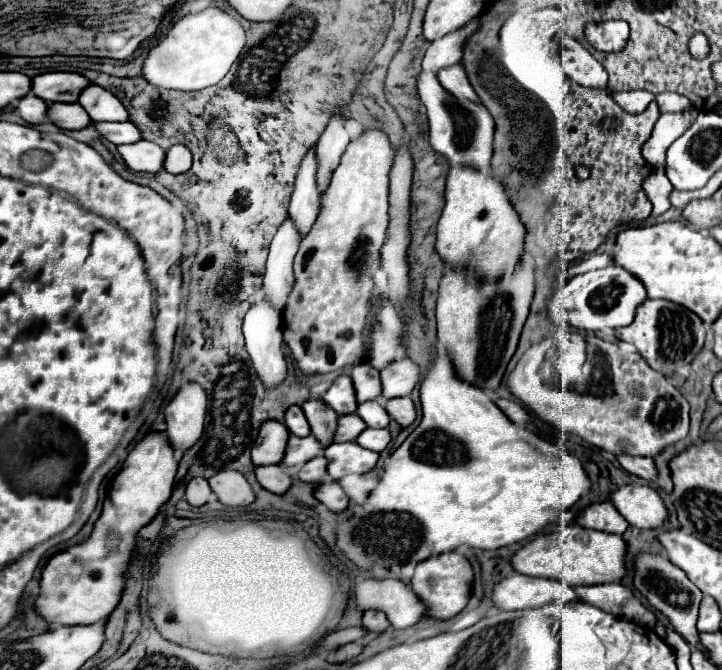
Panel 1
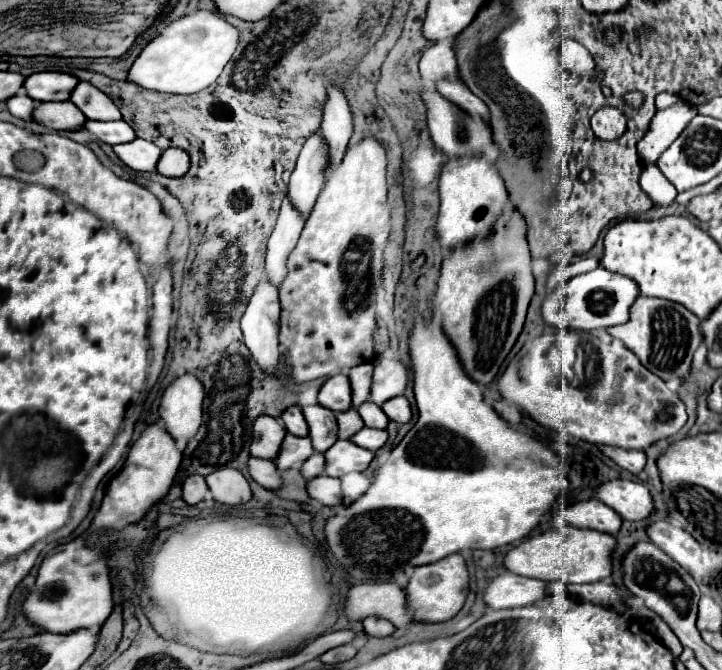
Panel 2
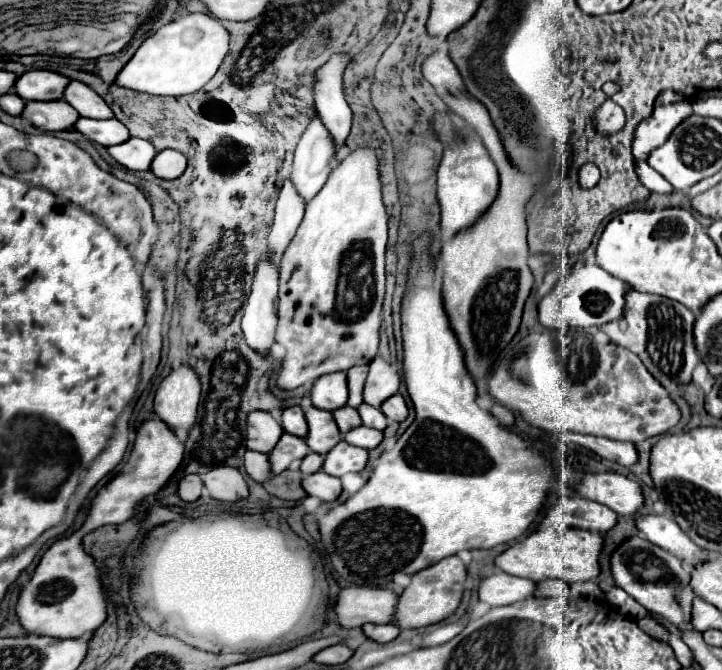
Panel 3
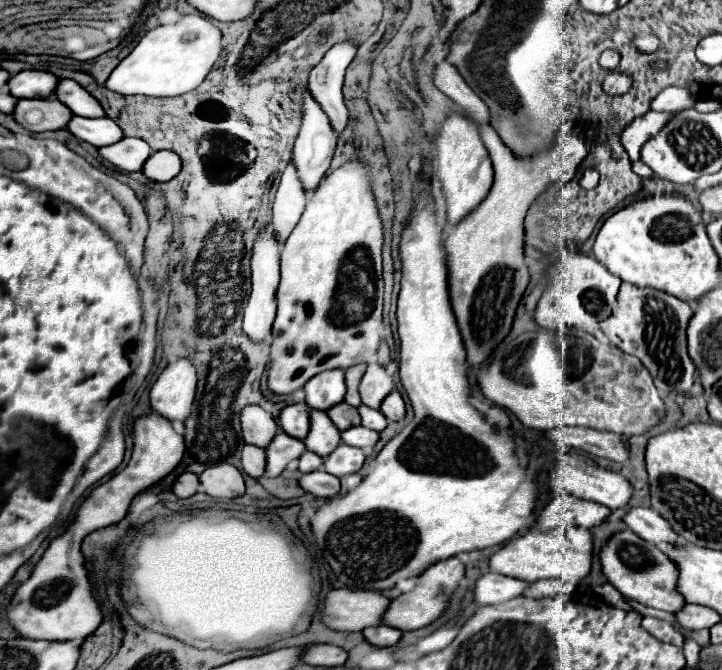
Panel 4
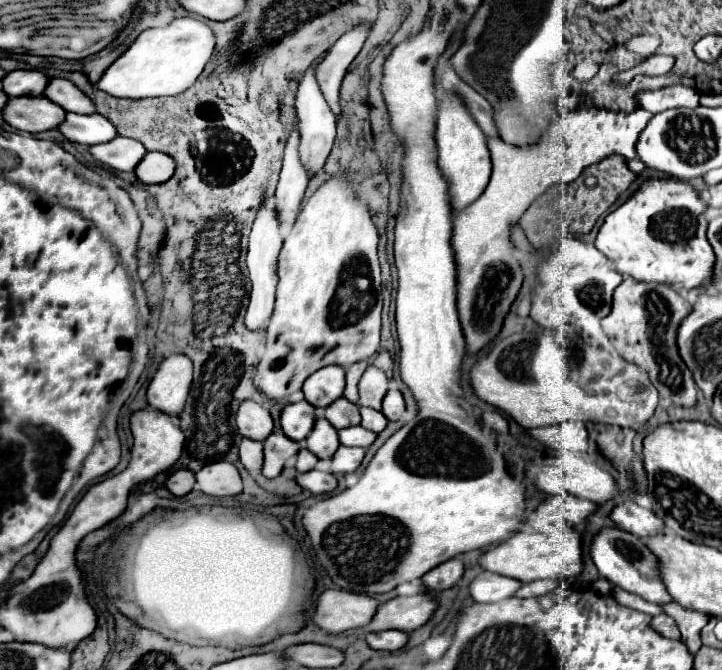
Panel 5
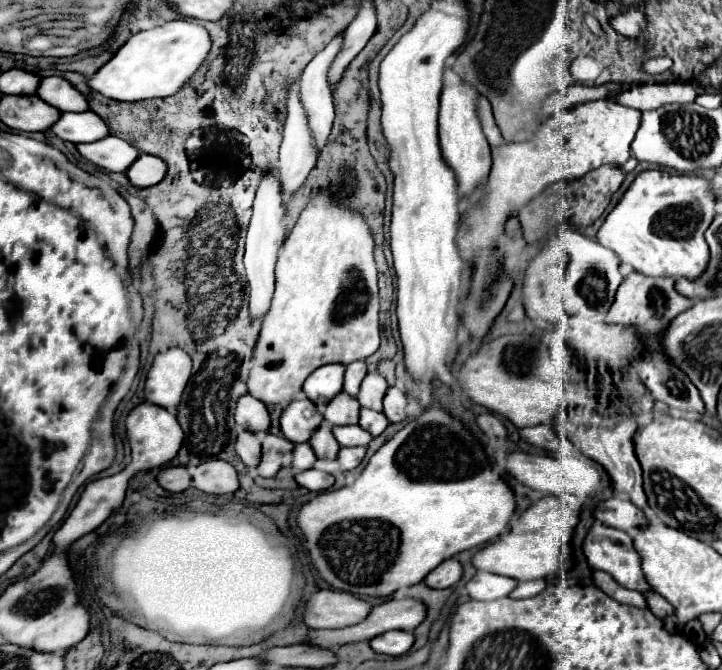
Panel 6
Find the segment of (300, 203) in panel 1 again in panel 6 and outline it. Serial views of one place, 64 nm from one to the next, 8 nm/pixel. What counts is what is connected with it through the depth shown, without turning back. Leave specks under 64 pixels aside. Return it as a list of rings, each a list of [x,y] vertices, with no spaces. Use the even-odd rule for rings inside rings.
[[[344,32],[338,34],[318,56],[312,58],[312,62],[304,68],[304,74],[300,78],[300,96],[308,110],[308,122],[310,130],[316,138],[316,148],[322,150],[322,146],[328,142],[332,120],[334,120],[334,104],[332,104],[332,90],[328,84],[328,68],[332,60],[338,56],[344,42]]]

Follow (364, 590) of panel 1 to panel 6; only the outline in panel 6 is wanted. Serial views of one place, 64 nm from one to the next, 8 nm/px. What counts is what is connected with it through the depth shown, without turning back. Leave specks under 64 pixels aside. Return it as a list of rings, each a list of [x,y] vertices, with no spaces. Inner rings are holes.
[[[318,590],[306,600],[304,624],[308,628],[346,628],[362,622],[370,604],[340,590]]]

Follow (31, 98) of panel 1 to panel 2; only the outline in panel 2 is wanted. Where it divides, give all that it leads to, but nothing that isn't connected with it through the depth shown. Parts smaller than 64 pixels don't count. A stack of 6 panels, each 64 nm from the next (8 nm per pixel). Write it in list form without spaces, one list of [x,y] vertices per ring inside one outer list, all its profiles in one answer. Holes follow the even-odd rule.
[[[18,94],[18,96],[12,96],[6,100],[6,108],[12,116],[16,118],[22,118],[22,120],[32,120],[32,110],[36,108],[36,100],[30,100],[26,94]]]

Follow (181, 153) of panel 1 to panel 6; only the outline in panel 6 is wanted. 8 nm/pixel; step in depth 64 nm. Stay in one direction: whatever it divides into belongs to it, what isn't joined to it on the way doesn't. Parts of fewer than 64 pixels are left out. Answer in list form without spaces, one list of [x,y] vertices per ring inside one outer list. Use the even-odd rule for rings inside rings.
[[[140,154],[132,166],[126,170],[126,176],[132,186],[136,188],[148,188],[158,184],[166,174],[166,164],[150,154]]]

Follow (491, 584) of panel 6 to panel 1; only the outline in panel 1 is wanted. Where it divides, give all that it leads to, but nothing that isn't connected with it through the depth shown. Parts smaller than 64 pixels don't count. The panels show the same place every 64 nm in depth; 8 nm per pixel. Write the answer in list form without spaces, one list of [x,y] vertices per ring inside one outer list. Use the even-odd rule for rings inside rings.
[[[510,574],[502,578],[492,590],[492,602],[498,610],[526,610],[550,604],[554,598],[570,602],[574,598],[572,586],[560,580],[532,578],[524,574]]]

